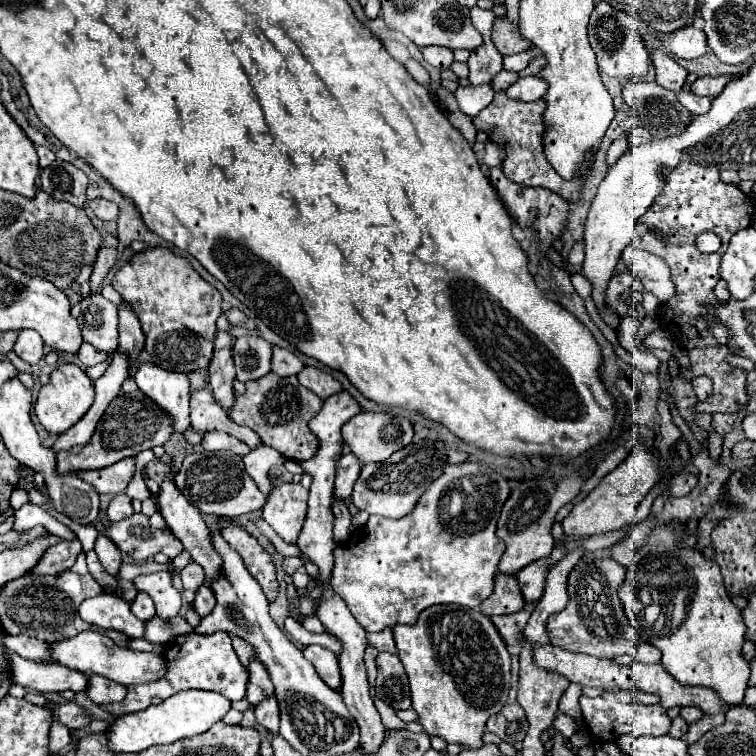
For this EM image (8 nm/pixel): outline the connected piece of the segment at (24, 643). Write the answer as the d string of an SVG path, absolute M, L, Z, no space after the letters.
M6 635L4 645L28 661L36 661L36 663L52 661L52 657L48 657L48 643L42 643L38 639L24 637L24 635L20 635L20 637Z

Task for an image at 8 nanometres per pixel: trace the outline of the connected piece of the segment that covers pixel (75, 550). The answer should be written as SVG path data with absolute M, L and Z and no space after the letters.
M78 539L76 541L60 541L44 553L40 563L32 571L38 575L60 575L60 573L72 569L80 551L82 551L82 547L80 547Z

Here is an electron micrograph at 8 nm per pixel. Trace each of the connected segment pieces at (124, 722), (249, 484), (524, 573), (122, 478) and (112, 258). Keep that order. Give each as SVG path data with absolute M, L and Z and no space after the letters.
M180 691L160 705L150 705L144 711L128 713L118 717L108 729L110 749L116 753L140 753L152 745L174 743L184 737L194 737L206 733L214 723L218 723L230 711L230 701L214 691Z
M230 451L190 453L184 459L182 469L176 473L176 485L198 511L218 517L240 517L260 511L268 499L266 493L262 493L254 479L246 473L242 459Z
M556 541L550 557L534 561L532 565L528 565L528 569L522 569L516 575L520 589L522 589L522 597L524 597L526 603L540 601L540 597L544 595L544 587L546 587L546 571L550 569L550 565L560 561L564 555L566 555L564 545L560 545L560 541Z
M134 457L118 461L116 465L110 465L108 469L94 469L94 471L80 471L76 473L82 481L96 487L98 493L112 493L118 495L126 489L128 481L134 473Z
M102 247L98 251L98 259L96 259L96 265L94 265L94 271L92 271L92 277L90 277L90 283L92 283L92 291L90 293L98 293L102 283L106 281L110 269L114 267L116 263L116 249L108 249L108 247Z

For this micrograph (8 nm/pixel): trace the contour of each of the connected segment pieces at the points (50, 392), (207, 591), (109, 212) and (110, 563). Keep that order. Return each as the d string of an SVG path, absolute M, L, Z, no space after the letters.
M62 363L50 373L48 383L40 389L34 411L36 411L38 421L50 433L60 435L82 419L82 415L88 411L92 401L94 401L94 387L92 387L92 381L88 379L88 375L76 363Z
M202 585L198 591L196 591L196 599L194 599L194 609L198 611L200 617L206 617L210 615L210 611L214 609L216 605L216 599L214 599L214 593L208 585Z
M94 199L94 201L90 201L90 209L94 211L94 215L98 217L98 219L102 219L102 221L116 221L118 219L118 215L120 215L120 209L118 209L118 205L116 203L112 203L112 201L106 201L106 199Z
M98 535L98 537L96 537L94 551L96 551L102 567L104 567L110 575L118 575L118 569L120 569L120 563L122 563L122 553L120 553L120 549L116 549L116 545L112 545L112 541L108 541L108 537Z

